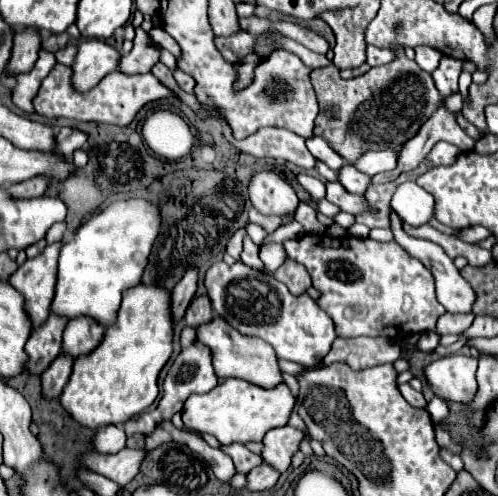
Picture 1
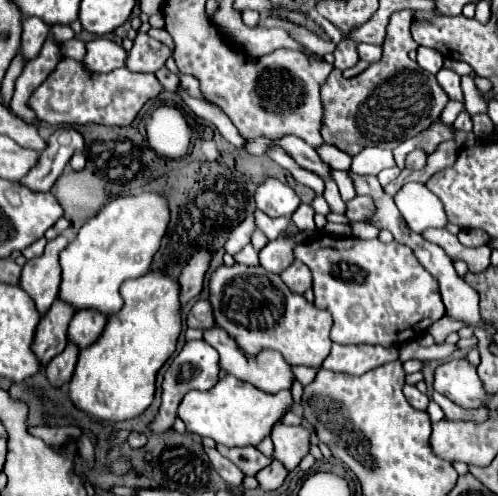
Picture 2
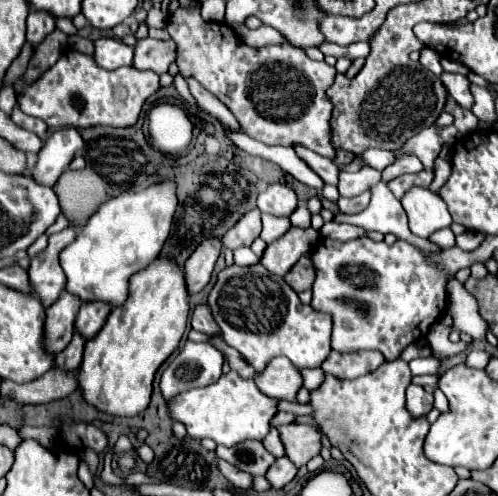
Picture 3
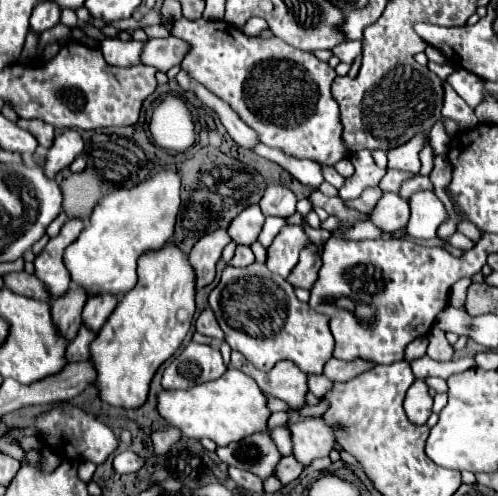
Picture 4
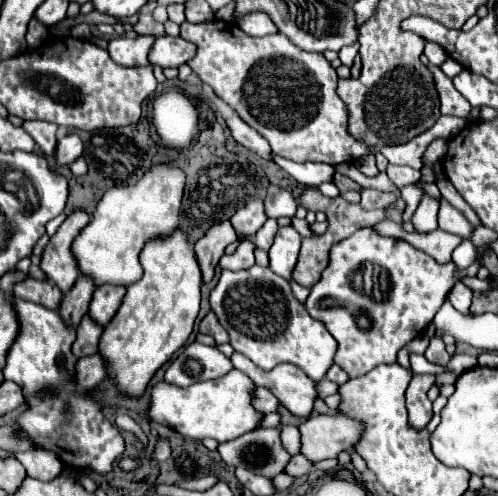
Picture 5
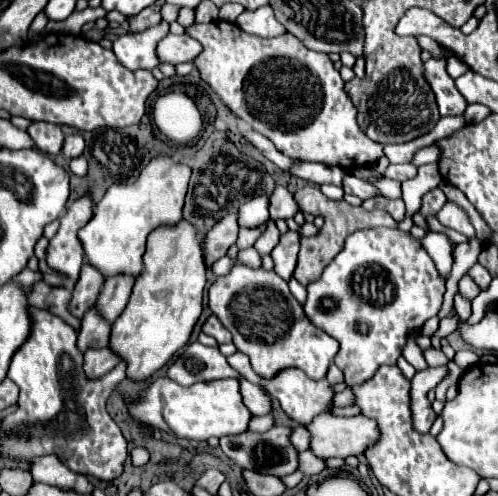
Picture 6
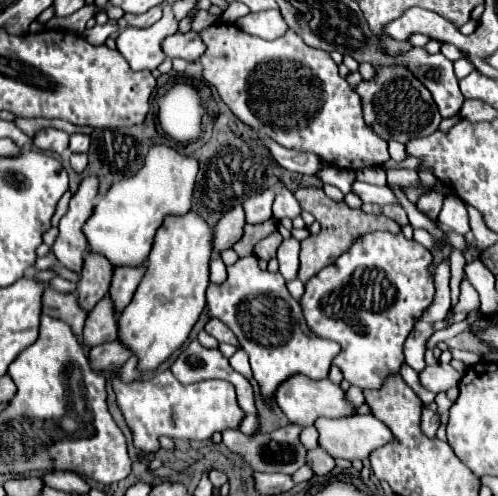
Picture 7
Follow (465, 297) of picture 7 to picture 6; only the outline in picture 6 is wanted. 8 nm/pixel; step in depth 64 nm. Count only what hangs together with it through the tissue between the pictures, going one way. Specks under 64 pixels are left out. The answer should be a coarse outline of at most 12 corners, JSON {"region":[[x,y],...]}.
{"region":[[466,274],[458,282],[462,294],[474,300],[480,286]]}

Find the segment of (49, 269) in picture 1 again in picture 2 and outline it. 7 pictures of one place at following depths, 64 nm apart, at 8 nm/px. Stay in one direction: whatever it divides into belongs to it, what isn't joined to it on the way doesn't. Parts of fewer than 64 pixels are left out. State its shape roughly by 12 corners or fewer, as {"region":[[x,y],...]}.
{"region":[[64,236],[50,240],[42,256],[26,262],[20,288],[40,316],[58,296],[58,254]]}

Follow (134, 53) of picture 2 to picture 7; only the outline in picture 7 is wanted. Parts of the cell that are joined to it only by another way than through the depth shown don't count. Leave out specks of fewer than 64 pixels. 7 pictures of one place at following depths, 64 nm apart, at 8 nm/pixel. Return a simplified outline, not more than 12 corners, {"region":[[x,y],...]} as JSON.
{"region":[[176,32],[164,40],[168,58],[196,62],[206,50],[196,32]]}

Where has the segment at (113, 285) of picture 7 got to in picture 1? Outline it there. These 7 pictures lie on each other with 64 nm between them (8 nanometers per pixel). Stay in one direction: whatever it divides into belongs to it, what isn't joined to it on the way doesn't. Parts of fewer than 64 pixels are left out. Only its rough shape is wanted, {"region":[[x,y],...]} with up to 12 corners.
{"region":[[92,318],[70,320],[62,354],[72,360],[92,352],[104,326]]}

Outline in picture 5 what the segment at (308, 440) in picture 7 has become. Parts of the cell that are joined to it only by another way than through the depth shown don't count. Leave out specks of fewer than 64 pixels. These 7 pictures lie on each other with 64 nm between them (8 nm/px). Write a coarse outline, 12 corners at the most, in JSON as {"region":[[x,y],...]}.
{"region":[[280,426],[280,440],[294,456],[300,452],[296,426]]}

